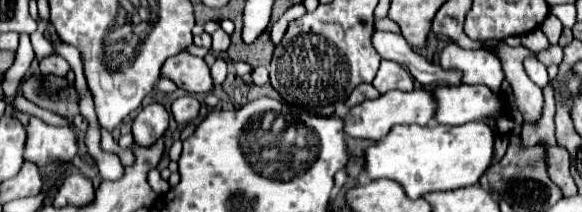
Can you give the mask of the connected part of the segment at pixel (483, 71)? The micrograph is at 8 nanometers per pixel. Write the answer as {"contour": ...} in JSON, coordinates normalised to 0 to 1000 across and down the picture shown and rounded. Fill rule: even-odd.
{"contour":[[[771,203],[754,250],[754,297],[768,325],[796,335],[796,392],[826,392],[851,439],[861,429],[868,354],[857,278],[837,231],[796,231]]]}

